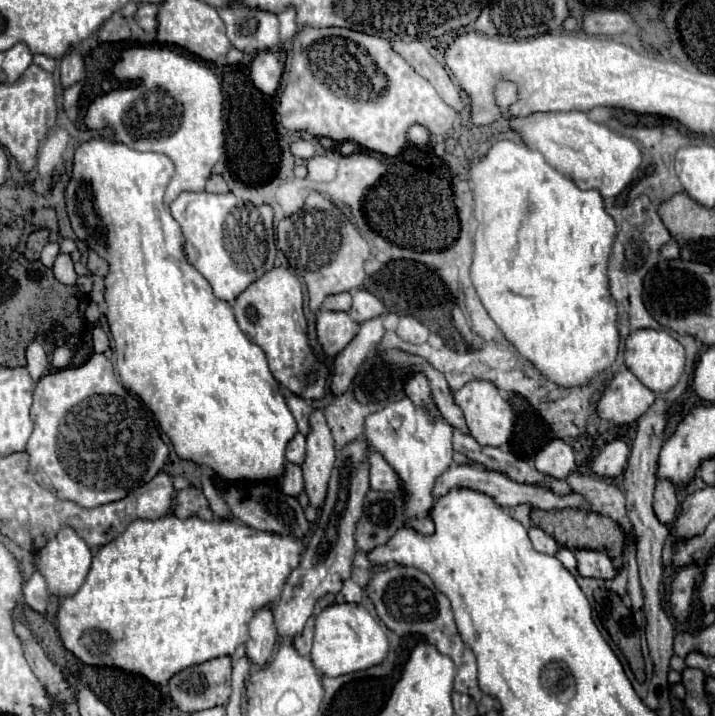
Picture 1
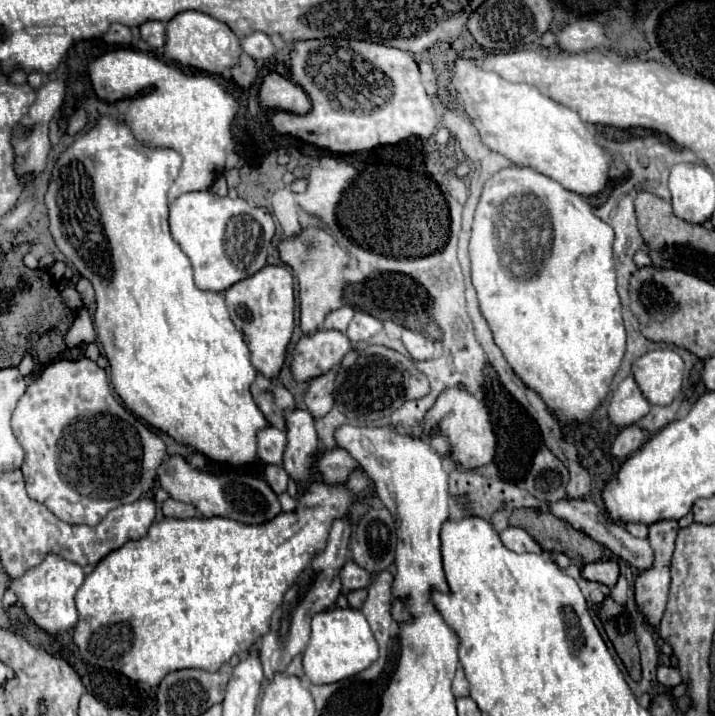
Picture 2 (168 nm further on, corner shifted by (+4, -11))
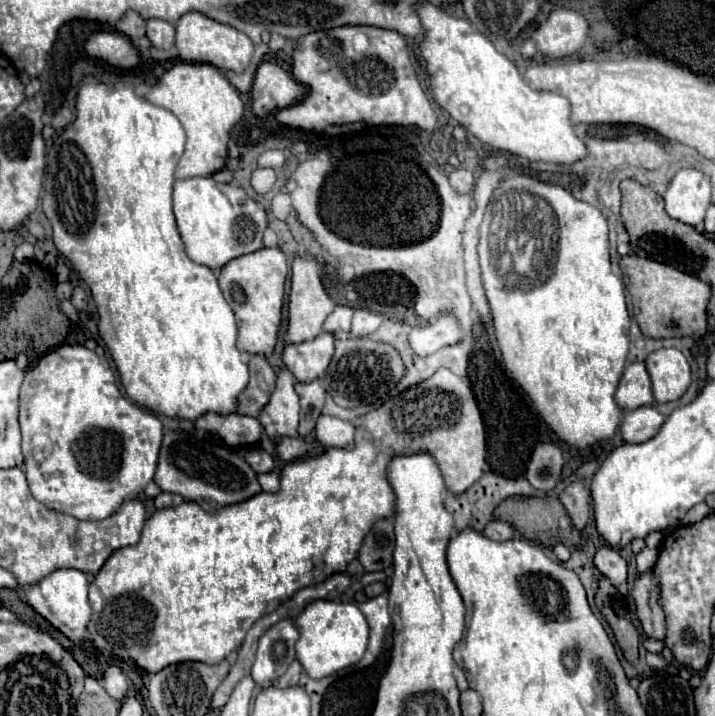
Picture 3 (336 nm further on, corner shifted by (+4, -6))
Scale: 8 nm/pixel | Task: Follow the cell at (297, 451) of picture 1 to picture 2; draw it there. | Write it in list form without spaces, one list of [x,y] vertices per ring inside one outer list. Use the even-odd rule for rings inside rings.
[[[266,427],[258,433],[258,457],[264,463],[282,465],[286,451],[286,435],[276,427]]]

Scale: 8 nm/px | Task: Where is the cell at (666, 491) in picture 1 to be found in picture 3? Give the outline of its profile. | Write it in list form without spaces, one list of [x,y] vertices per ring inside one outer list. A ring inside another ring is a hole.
[[[652,568],[644,576],[636,578],[632,596],[636,602],[636,614],[642,622],[642,628],[648,634],[648,638],[664,640],[666,638],[666,618],[664,618],[662,606],[658,602],[656,576],[654,576]]]

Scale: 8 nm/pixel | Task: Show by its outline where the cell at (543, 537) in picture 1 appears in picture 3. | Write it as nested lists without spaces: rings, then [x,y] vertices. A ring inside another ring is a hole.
[[[490,520],[486,526],[484,526],[484,530],[482,530],[482,534],[486,534],[490,540],[512,540],[512,538],[516,538],[516,536],[520,536],[508,522],[500,522],[500,520]]]

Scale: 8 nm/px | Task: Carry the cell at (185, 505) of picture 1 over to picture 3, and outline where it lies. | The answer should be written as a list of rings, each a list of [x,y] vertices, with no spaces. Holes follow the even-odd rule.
[[[160,492],[160,494],[154,498],[156,508],[170,508],[170,506],[178,506],[178,504],[182,504],[182,502],[184,502],[182,496],[170,494],[170,492]]]

